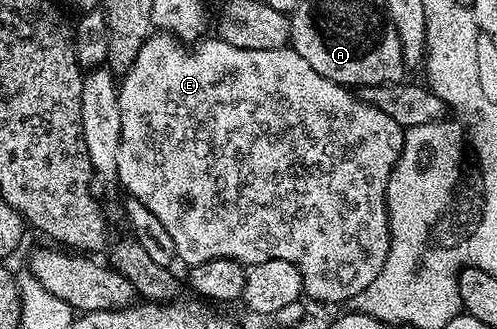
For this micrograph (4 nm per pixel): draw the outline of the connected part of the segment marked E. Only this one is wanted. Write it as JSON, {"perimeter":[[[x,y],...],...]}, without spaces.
{"perimeter":[[[161,32],[156,36],[150,36],[145,39],[145,42],[142,44],[142,50],[124,75],[123,81],[119,86],[121,95],[121,147],[119,148],[117,176],[120,185],[125,185],[132,197],[137,198],[151,212],[155,212],[155,220],[159,220],[159,224],[163,224],[163,228],[167,228],[171,240],[175,240],[175,252],[182,263],[185,261],[184,265],[186,267],[203,264],[207,260],[219,260],[220,258],[233,258],[234,261],[242,264],[256,264],[266,262],[267,260],[287,260],[291,264],[295,264],[295,268],[301,273],[301,284],[304,293],[306,295],[310,294],[315,301],[345,302],[348,298],[349,301],[356,299],[357,295],[369,287],[371,280],[375,280],[379,276],[379,272],[389,255],[389,209],[385,206],[385,189],[405,143],[406,131],[403,127],[395,120],[391,120],[391,116],[379,112],[379,108],[369,106],[361,101],[356,93],[350,92],[346,87],[340,86],[337,82],[332,82],[323,76],[319,76],[319,72],[315,72],[315,68],[311,68],[311,64],[307,64],[307,60],[303,60],[303,56],[299,56],[296,50],[292,48],[284,50],[248,50],[247,48],[235,48],[231,44],[220,40],[214,40],[214,42],[207,40],[201,44],[203,46],[198,45],[196,48],[186,48],[178,42],[176,37],[170,36],[168,33]]]}

